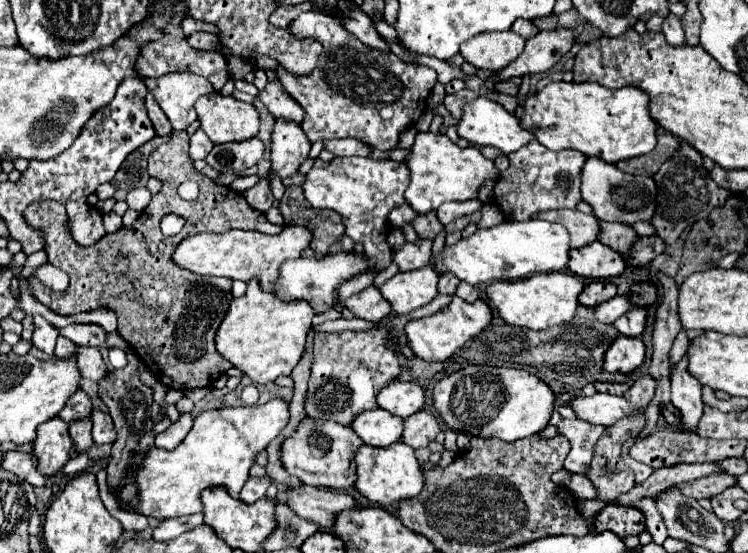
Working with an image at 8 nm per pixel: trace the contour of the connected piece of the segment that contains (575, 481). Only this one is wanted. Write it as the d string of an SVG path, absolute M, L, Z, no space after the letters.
M573 474L571 478L571 484L569 484L569 490L573 492L575 498L593 498L593 484L585 484L585 476L583 474Z

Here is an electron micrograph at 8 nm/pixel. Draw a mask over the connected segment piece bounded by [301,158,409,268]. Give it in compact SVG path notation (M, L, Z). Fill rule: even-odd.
M315 158L315 164L307 172L301 188L313 208L337 212L343 218L345 234L355 242L361 242L365 252L373 248L371 258L387 268L391 264L391 248L385 242L389 234L387 214L405 202L405 184L409 184L409 170L405 168L405 162L371 158L335 158L333 162L323 162L321 158ZM377 246L381 246L379 252L375 250Z

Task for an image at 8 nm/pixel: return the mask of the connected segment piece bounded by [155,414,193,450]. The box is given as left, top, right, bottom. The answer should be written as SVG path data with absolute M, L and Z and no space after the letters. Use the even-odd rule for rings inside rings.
M181 414L179 422L171 424L165 432L155 436L155 446L163 448L163 450L173 450L185 438L185 432L189 432L191 426L193 426L191 416L189 414Z

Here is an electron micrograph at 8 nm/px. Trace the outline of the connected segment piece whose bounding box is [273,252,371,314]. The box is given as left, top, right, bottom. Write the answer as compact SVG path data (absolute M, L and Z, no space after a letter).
M337 252L337 254L325 254L323 258L295 258L295 260L285 260L279 268L279 276L273 286L273 294L283 300L283 302L295 302L295 300L305 300L311 304L315 314L327 312L333 308L339 298L337 298L337 288L341 282L351 280L359 274L367 274L369 262L365 254L357 252Z

